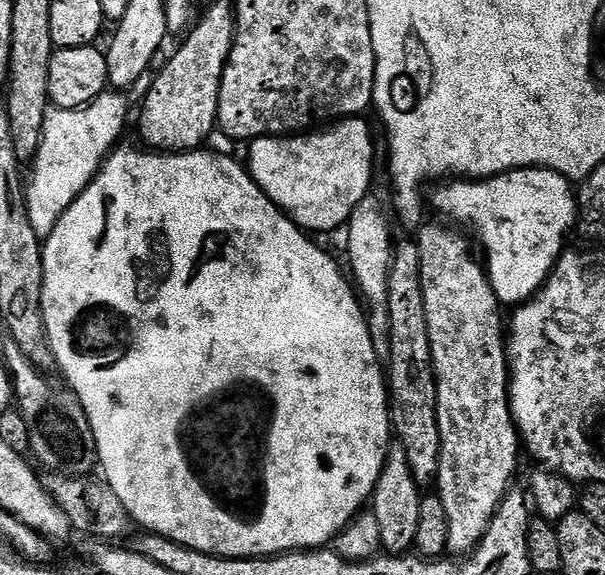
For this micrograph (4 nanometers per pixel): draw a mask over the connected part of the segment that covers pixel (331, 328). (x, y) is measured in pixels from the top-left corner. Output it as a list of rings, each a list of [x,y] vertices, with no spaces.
[[[117,146],[104,160],[103,167],[92,180],[91,185],[77,197],[74,205],[70,205],[70,209],[66,209],[66,213],[62,213],[58,225],[54,225],[54,233],[50,233],[50,237],[42,243],[44,253],[42,309],[48,343],[52,346],[52,356],[56,359],[58,371],[68,378],[67,386],[79,397],[82,409],[90,421],[90,429],[94,433],[96,442],[96,457],[99,466],[101,468],[104,466],[103,478],[112,486],[114,493],[118,493],[118,501],[122,501],[129,516],[135,522],[137,519],[144,526],[145,532],[161,535],[170,541],[186,545],[190,549],[198,549],[211,555],[280,555],[283,551],[311,551],[317,547],[329,546],[335,540],[336,534],[355,515],[360,514],[369,506],[378,485],[378,477],[384,468],[384,459],[389,453],[390,440],[394,435],[392,413],[388,401],[386,367],[374,349],[372,331],[368,328],[368,315],[349,276],[345,272],[345,276],[340,272],[339,265],[312,240],[315,238],[305,234],[269,199],[268,194],[252,180],[251,175],[241,164],[239,167],[234,160],[227,159],[224,155],[215,155],[214,152],[208,151],[209,149],[161,153],[155,149],[139,151],[136,147],[124,146]]]

